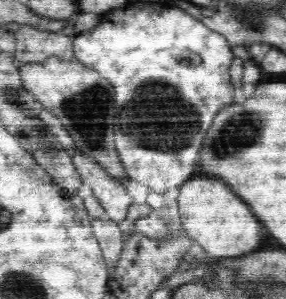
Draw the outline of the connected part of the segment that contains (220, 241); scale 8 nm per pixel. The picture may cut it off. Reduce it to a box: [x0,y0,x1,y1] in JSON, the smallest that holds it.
[177,175,261,259]

